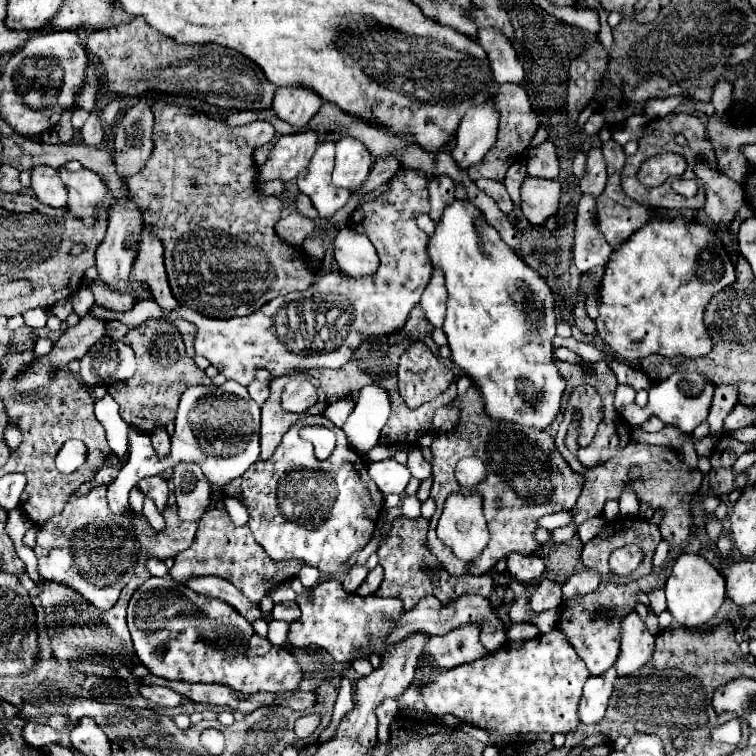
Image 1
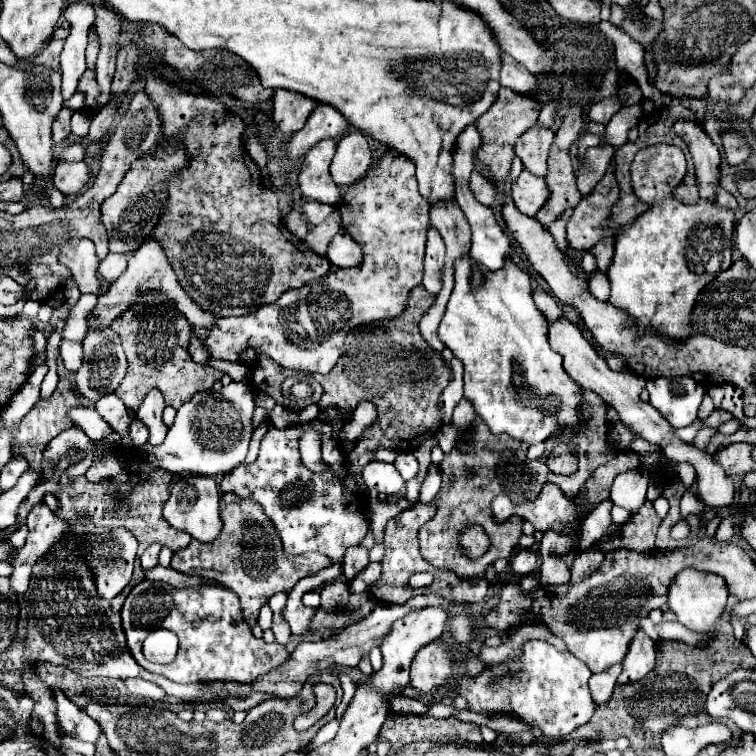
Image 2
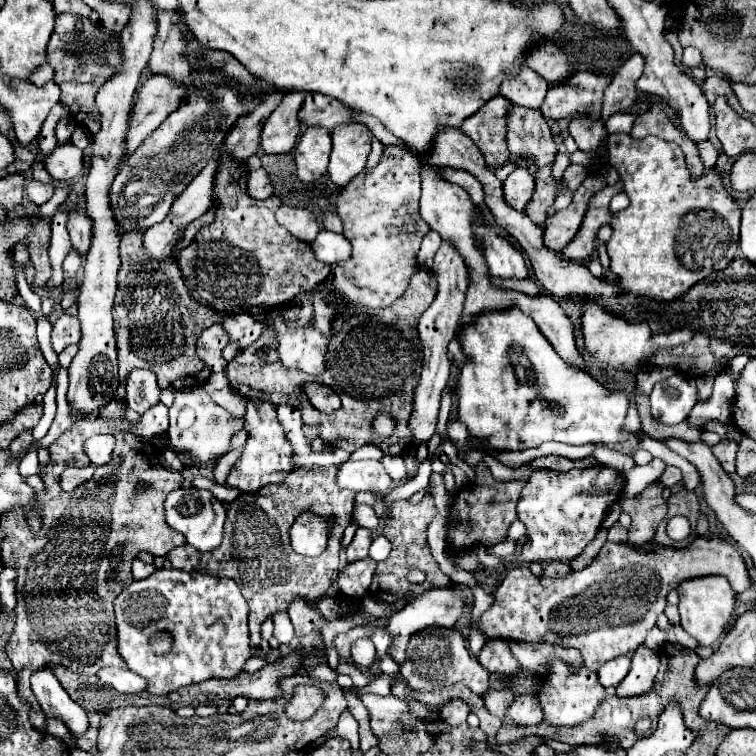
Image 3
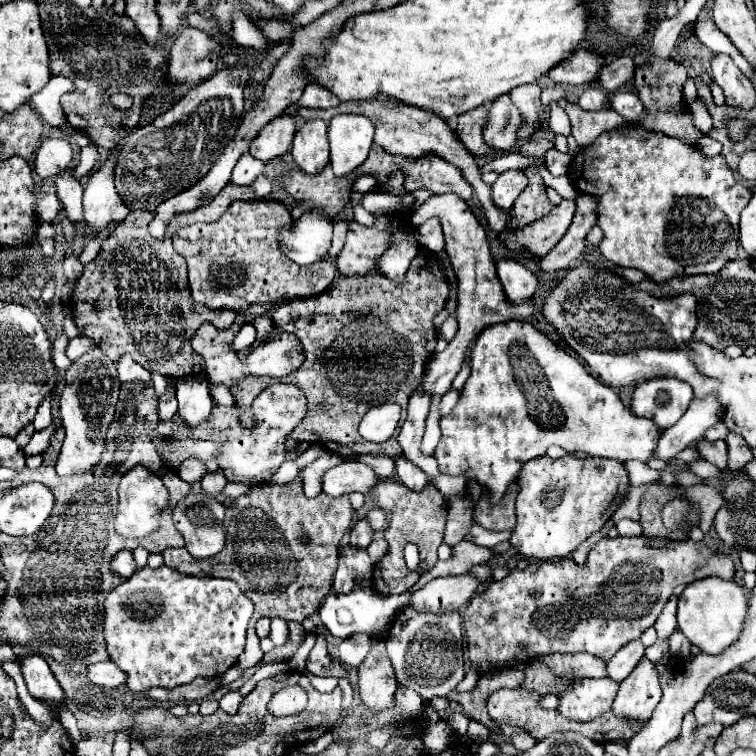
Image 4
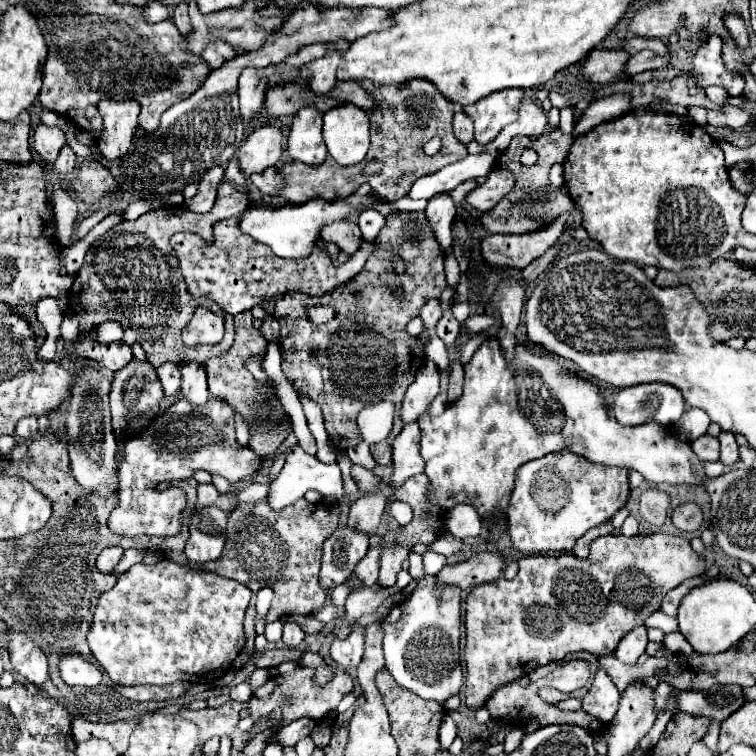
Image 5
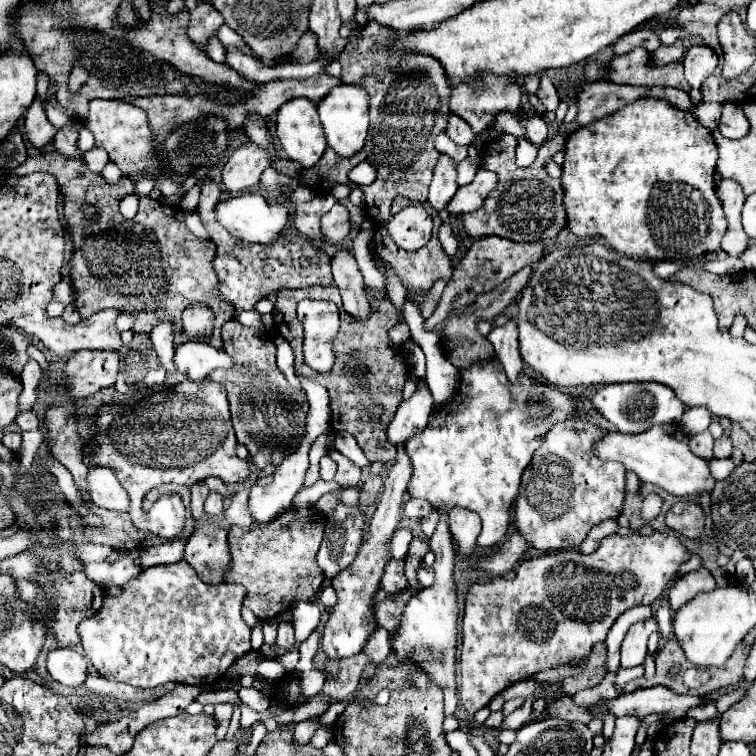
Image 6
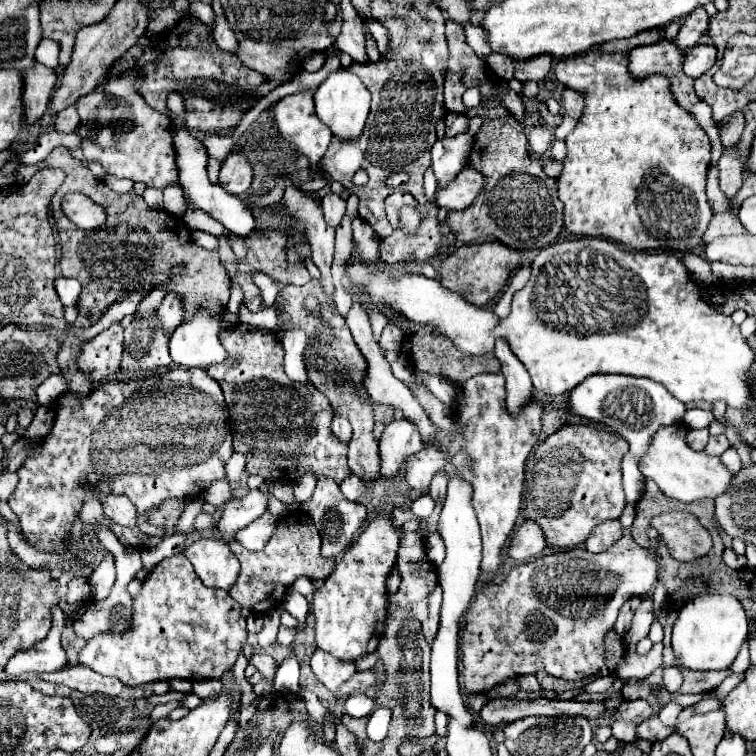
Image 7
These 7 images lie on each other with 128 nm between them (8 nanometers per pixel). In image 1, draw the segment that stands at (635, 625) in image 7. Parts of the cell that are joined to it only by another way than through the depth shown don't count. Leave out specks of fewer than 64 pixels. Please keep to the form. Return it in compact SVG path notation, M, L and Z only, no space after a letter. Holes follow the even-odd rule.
M610 668L600 676L590 676L584 684L584 694L580 702L580 720L582 724L596 724L604 718L608 698L614 690L614 680L616 680L616 670Z

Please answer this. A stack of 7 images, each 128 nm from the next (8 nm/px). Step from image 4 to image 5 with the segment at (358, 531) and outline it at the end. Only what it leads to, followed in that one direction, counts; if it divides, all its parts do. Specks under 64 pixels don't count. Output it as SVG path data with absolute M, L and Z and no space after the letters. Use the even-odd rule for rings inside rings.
M382 492L360 496L350 506L350 516L348 516L350 528L362 530L366 534L374 534L382 520L384 508L386 508L386 496Z

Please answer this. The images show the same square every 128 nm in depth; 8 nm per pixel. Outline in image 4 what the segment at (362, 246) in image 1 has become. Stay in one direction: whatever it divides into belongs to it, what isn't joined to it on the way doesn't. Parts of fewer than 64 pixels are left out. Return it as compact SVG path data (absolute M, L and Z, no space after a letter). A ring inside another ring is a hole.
M349 201L340 214L329 218L324 208L314 208L304 212L298 220L292 220L290 228L278 232L280 250L296 264L308 266L316 260L328 258L328 248L332 242L332 226L337 219L342 219L352 210Z

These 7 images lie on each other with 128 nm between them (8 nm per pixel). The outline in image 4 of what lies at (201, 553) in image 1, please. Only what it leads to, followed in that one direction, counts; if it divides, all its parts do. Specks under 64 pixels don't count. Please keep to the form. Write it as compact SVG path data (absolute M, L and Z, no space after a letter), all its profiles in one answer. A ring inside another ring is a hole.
M300 478L282 486L252 486L248 494L232 500L226 508L224 550L208 560L196 560L186 548L166 548L164 564L190 576L228 578L240 586L248 586L248 598L256 610L248 624L246 648L236 660L236 668L248 670L262 660L260 638L254 624L258 618L280 616L284 620L304 622L312 616L332 588L332 572L338 564L338 546L352 524L352 504L348 496L324 496L314 500L304 496Z

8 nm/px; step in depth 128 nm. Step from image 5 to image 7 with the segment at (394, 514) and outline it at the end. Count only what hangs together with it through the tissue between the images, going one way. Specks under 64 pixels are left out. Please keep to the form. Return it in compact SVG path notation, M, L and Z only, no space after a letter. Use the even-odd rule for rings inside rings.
M422 494L420 498L416 498L412 502L412 512L420 520L426 520L432 514L432 510L434 510L434 500L428 494Z

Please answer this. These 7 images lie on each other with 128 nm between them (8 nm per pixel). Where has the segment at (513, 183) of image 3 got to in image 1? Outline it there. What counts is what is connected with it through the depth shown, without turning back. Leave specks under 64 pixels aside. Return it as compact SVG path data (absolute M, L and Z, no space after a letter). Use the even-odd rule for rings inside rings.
M528 176L520 186L520 208L532 226L540 226L548 216L554 216L558 200L560 184L556 180Z

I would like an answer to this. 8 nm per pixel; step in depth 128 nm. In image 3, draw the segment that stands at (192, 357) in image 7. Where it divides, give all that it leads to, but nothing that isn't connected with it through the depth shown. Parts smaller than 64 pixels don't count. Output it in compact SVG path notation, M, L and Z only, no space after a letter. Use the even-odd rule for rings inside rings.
M202 388L178 390L176 400L172 404L172 412L176 412L176 416L172 416L170 428L168 428L170 444L182 450L196 464L218 460L228 448L232 434L240 430L244 424L244 420L232 420L232 416L224 408L214 404L212 398ZM186 420L190 420L190 426Z

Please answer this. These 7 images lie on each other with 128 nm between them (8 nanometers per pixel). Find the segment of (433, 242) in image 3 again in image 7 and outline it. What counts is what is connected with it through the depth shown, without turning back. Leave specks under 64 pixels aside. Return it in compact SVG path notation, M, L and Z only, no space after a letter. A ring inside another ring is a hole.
M468 132L436 140L436 144L432 146L432 168L436 172L438 184L446 184L448 180L452 180L452 176L456 176L456 172L460 172L460 168L466 166L472 140L474 138Z

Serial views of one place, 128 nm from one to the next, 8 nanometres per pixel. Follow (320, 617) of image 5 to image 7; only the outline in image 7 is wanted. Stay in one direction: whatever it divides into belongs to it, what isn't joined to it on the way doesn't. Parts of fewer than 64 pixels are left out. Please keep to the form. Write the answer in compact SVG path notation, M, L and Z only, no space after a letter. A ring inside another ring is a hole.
M288 590L282 604L284 604L284 608L286 608L294 618L298 618L298 626L302 626L302 624L306 622L310 604L308 604L308 600L306 600L302 594L298 594L296 590ZM294 650L289 658L285 659L277 669L274 678L274 689L276 692L288 691L297 693L300 686L300 666L295 657Z

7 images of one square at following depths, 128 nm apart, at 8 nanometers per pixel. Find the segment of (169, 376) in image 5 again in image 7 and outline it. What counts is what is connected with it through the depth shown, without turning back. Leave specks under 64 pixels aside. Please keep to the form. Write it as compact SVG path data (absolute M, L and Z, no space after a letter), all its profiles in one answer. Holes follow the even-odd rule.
M170 290L170 292L164 296L162 304L158 306L158 316L160 316L160 324L164 324L164 330L166 330L168 334L172 332L172 328L174 328L180 320L184 320L184 306L182 306L182 298L180 298L178 292Z

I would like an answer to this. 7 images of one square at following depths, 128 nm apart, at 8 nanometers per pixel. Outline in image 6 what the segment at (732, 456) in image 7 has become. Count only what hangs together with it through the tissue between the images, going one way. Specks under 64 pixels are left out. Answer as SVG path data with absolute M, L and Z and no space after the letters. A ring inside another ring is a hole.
M724 458L724 460L712 460L710 462L710 468L712 468L712 474L716 474L718 476L718 480L722 480L722 478L726 478L734 468L736 468L736 464L734 464L734 460L732 458Z

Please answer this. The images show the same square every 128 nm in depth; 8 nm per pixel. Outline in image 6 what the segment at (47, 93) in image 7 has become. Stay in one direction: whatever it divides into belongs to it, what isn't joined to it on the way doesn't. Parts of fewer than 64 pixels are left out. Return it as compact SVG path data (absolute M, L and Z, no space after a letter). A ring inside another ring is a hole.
M36 96L36 100L30 104L30 108L26 110L26 118L24 118L24 128L26 128L26 138L36 146L36 148L44 148L46 144L52 142L54 134L58 128L54 128L44 112L42 100Z

